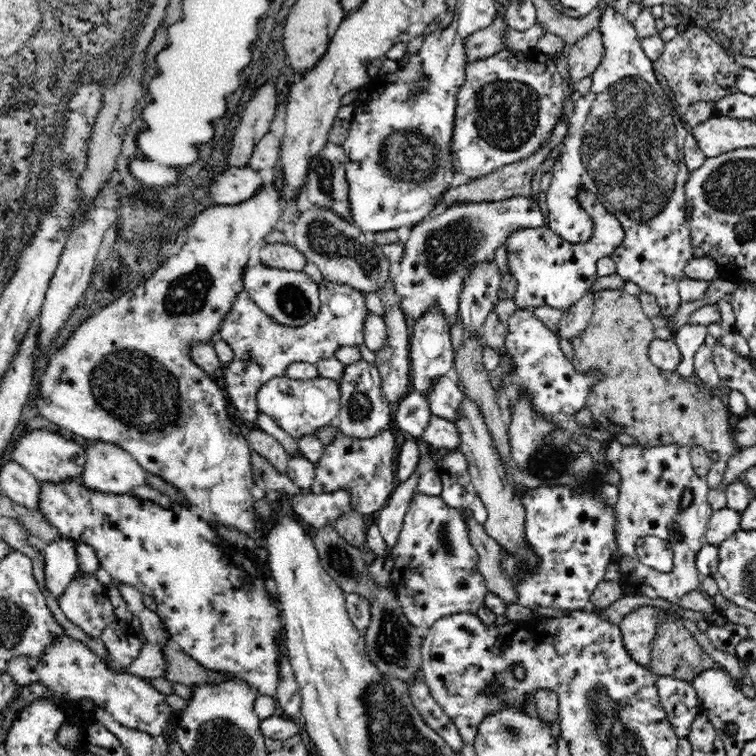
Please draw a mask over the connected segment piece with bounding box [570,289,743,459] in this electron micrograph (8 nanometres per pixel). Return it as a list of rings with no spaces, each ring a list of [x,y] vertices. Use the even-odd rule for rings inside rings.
[[[623,289],[616,290],[599,290],[593,293],[594,295],[594,306],[592,318],[589,320],[588,326],[580,332],[578,336],[570,340],[574,350],[574,356],[571,359],[574,368],[581,372],[581,374],[599,374],[597,381],[589,388],[589,394],[586,399],[586,409],[593,415],[593,420],[600,423],[600,427],[610,432],[612,436],[618,436],[620,434],[627,434],[636,439],[636,443],[642,448],[654,448],[660,446],[666,446],[666,444],[678,444],[684,447],[702,447],[708,454],[713,452],[718,453],[721,457],[727,459],[732,456],[739,455],[743,451],[743,446],[740,446],[734,432],[734,421],[732,420],[732,415],[729,407],[724,406],[723,399],[720,395],[717,395],[715,390],[710,392],[706,390],[704,386],[698,386],[698,380],[687,377],[679,376],[676,371],[663,371],[659,369],[649,357],[649,344],[656,338],[654,334],[655,321],[653,318],[648,316],[639,302],[639,298],[630,295],[623,291]]]

